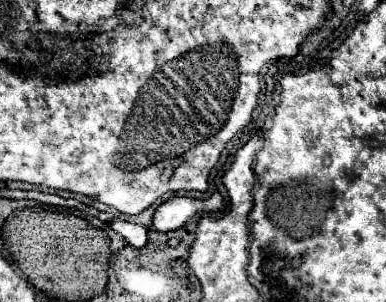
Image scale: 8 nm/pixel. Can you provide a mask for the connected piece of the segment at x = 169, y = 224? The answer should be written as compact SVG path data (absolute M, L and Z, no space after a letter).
M214 192L210 198L188 198L174 196L158 206L152 216L152 228L156 232L170 232L184 226L192 216L200 212L218 212L224 210L224 198L220 192Z

